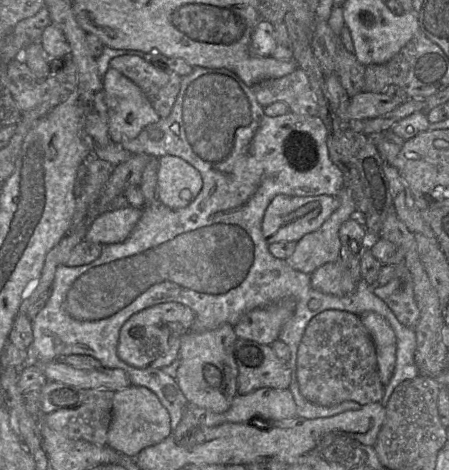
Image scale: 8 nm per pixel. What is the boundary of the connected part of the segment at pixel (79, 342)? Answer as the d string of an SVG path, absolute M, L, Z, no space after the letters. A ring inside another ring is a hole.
M194 67L193 71L181 78L180 90L176 101L173 105L170 115L166 118L161 118L158 122L147 125L139 135L129 141L117 144L111 142L104 147L95 147L93 155L99 159L105 160L113 165L113 167L129 160L133 154L144 154L147 156L162 157L165 155L177 156L188 162L194 168L196 168L202 177L203 185L199 194L195 199L186 207L180 209L171 209L164 205L159 200L151 204L145 204L142 208L142 215L134 227L133 231L129 237L120 243L107 244L102 246L102 251L100 256L91 262L90 264L69 267L66 265L60 265L55 272L54 280L51 286L50 296L41 311L31 320L32 332L33 332L33 342L30 346L31 360L38 364L45 364L52 361L57 361L63 357L69 355L89 355L97 359L104 368L110 369L122 369L128 376L131 376L130 365L122 361L117 354L117 347L119 343L120 330L125 322L135 313L144 310L146 308L152 307L157 304L166 302L178 302L187 307L189 307L195 313L195 320L191 326L192 332L201 333L210 330L214 330L224 324L230 324L235 326L239 320L248 312L268 306L274 302L277 302L284 298L293 298L296 302L296 308L292 316L283 325L279 339L285 342L290 349L290 359L288 365L291 370L292 381L289 390L292 392L295 403L297 405L297 416L307 419L322 418L334 416L336 414L348 411L348 410L358 410L362 407L361 404L354 401L345 401L337 406L325 407L313 404L303 397L300 393L299 385L296 377L297 369L297 353L300 342L304 335L305 329L310 322L310 320L325 310L342 310L360 316L362 313L371 311L375 312L382 317L384 317L390 324L395 332L397 339L397 352L396 352L396 368L392 375L390 381L385 385L385 393L382 399L382 403L386 406L393 390L404 380L416 377L419 372L414 360L414 354L416 349L416 335L414 329L411 329L403 325L395 316L393 311L388 307L388 305L373 292L373 286L368 284L365 280L360 279L355 290L344 296L337 296L331 294L325 294L318 290L315 290L311 286L310 274L303 273L293 269L286 260L278 259L274 257L269 251L269 243L265 240L262 233L262 221L265 211L272 201L272 199L278 194L286 194L290 196L319 196L319 195L330 195L338 196L341 189L344 187L343 173L336 166L329 156L329 150L327 145L327 129L318 116L304 116L288 112L281 116L269 117L264 113L264 107L259 104L252 87L247 86L234 72L227 70L225 68L204 68L204 67ZM154 130L160 130L163 132L163 137L160 140L153 140L150 137L150 133Z

